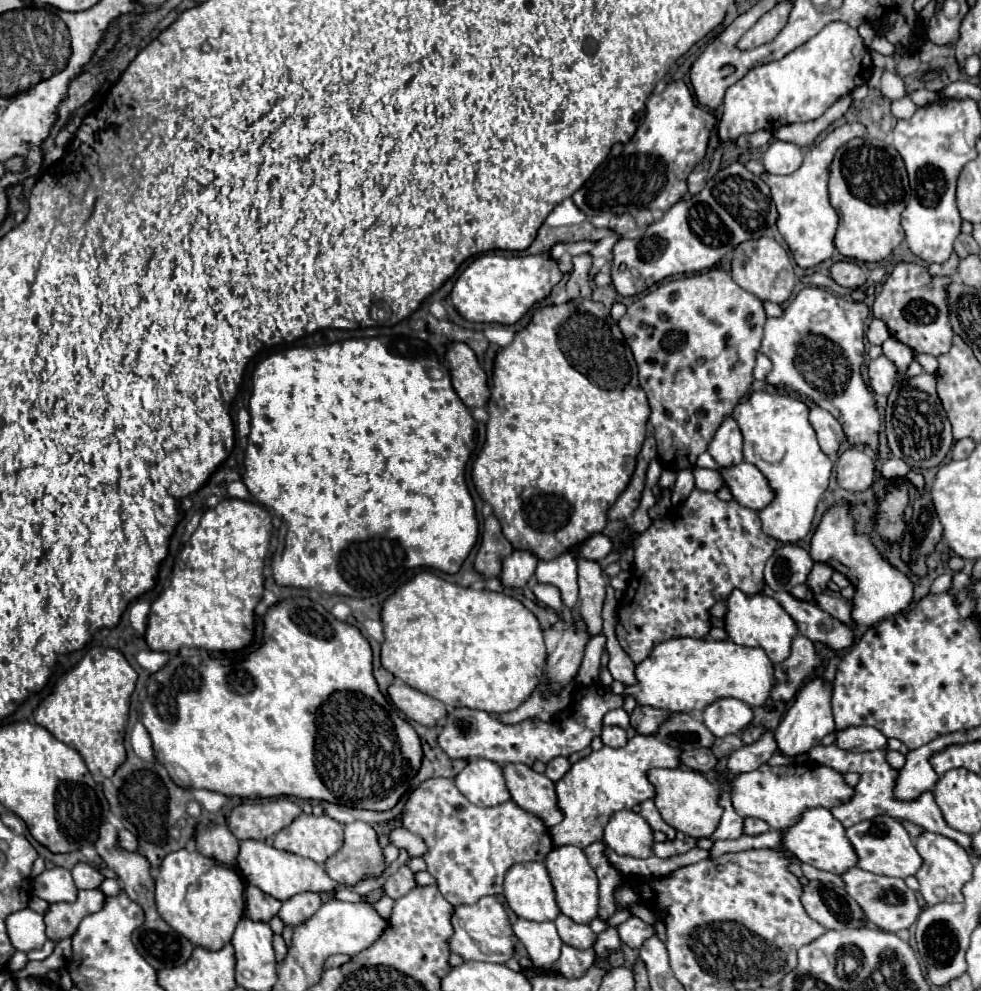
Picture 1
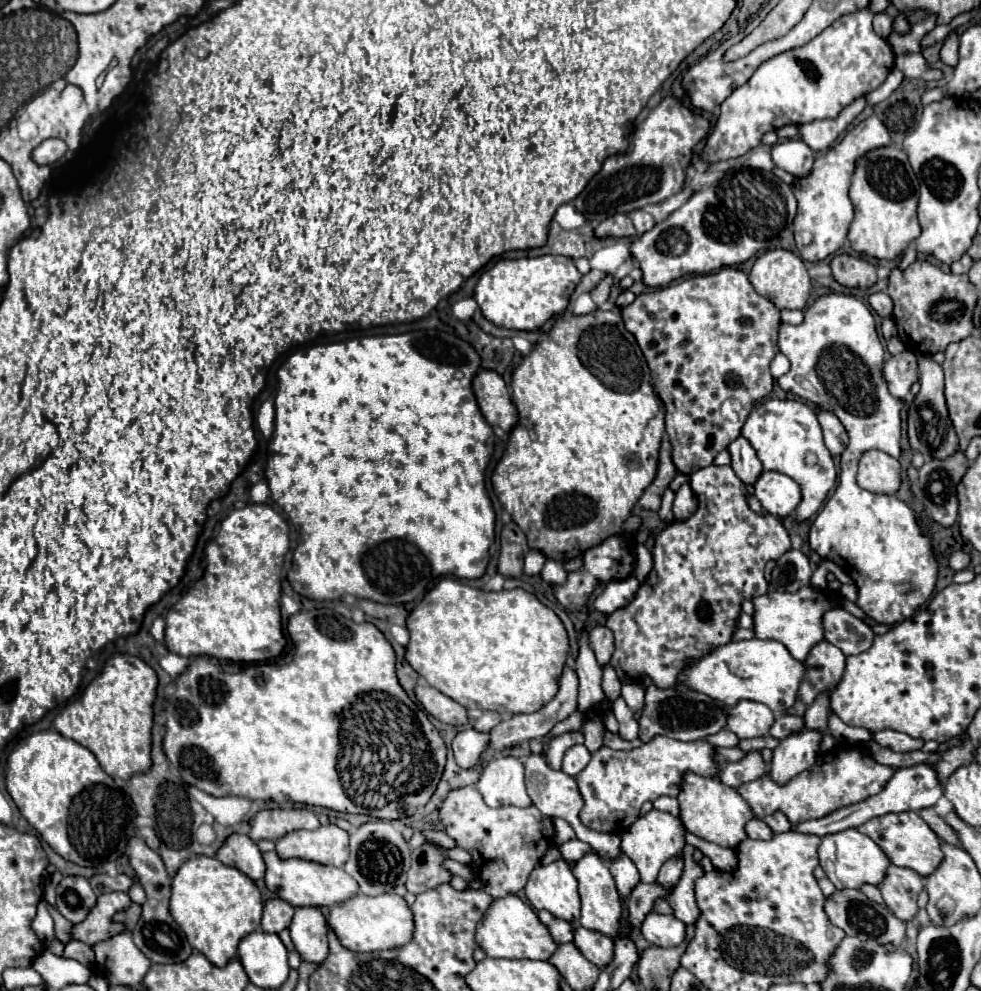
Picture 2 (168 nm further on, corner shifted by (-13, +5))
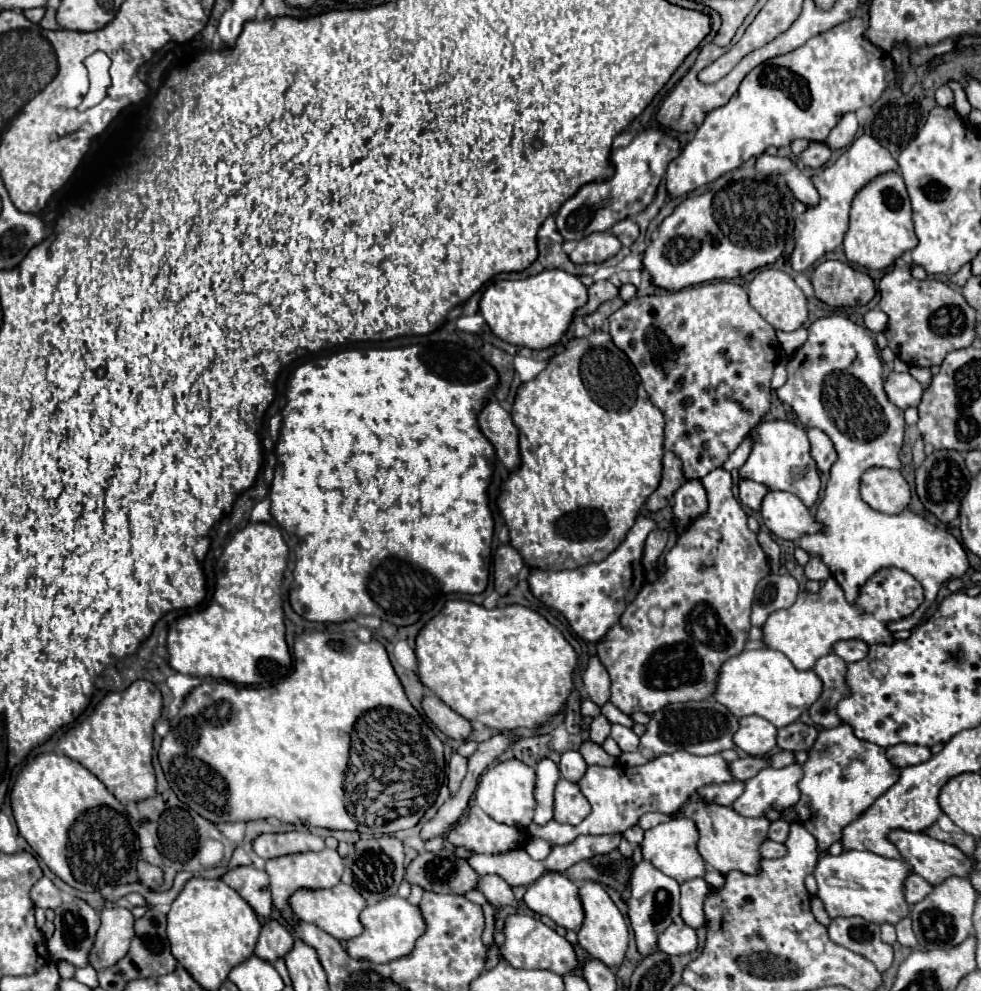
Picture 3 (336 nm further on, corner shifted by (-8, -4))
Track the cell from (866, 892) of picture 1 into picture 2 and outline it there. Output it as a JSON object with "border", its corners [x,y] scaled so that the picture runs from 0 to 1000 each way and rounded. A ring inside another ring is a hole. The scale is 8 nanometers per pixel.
{"border":[[[913,873],[905,875],[903,885],[895,893],[905,919],[919,929],[930,929],[936,923],[934,909],[940,895],[942,891],[938,883],[934,883],[930,877],[919,877]]]}

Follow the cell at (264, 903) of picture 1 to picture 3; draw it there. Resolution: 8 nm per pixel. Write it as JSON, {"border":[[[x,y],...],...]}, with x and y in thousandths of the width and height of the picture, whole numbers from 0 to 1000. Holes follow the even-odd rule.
{"border":[[[272,928],[266,936],[260,965],[278,973],[282,967],[291,967],[291,963],[299,957],[299,951],[299,942],[288,932],[284,932],[282,928]]]}

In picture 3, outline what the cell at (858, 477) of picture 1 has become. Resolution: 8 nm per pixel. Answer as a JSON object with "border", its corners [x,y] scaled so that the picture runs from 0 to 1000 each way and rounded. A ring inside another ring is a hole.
{"border":[[[886,472],[878,482],[878,503],[900,519],[918,519],[929,507],[929,492],[916,474]]]}

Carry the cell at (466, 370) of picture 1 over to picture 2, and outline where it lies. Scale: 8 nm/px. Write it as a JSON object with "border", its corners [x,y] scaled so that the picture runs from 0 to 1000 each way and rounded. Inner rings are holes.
{"border":[[[489,372],[481,382],[481,393],[495,425],[520,435],[528,425],[528,417],[514,382],[502,372]]]}

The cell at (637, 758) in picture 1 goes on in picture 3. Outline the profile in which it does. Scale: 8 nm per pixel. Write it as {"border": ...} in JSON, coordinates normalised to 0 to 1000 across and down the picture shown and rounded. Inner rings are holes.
{"border":[[[698,757],[666,765],[655,773],[600,773],[590,793],[594,803],[602,809],[602,821],[588,834],[560,829],[556,834],[541,831],[537,838],[541,844],[551,844],[562,852],[580,852],[590,842],[635,842],[639,836],[647,834],[657,819],[686,821],[694,817],[704,801],[708,801],[719,791],[737,791],[747,789],[749,785],[743,779],[743,771],[733,763],[708,763]]]}

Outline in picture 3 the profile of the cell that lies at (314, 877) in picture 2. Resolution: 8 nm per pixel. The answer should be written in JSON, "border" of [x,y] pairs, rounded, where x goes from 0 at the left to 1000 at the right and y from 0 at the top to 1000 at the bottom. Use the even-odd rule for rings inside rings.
{"border":[[[348,890],[335,898],[305,898],[303,902],[299,902],[299,906],[295,910],[297,910],[297,916],[303,926],[309,926],[311,930],[319,930],[321,934],[325,934],[333,942],[341,945],[344,949],[358,949],[370,940],[370,932],[366,928],[366,922],[374,914],[374,910],[356,892]]]}

